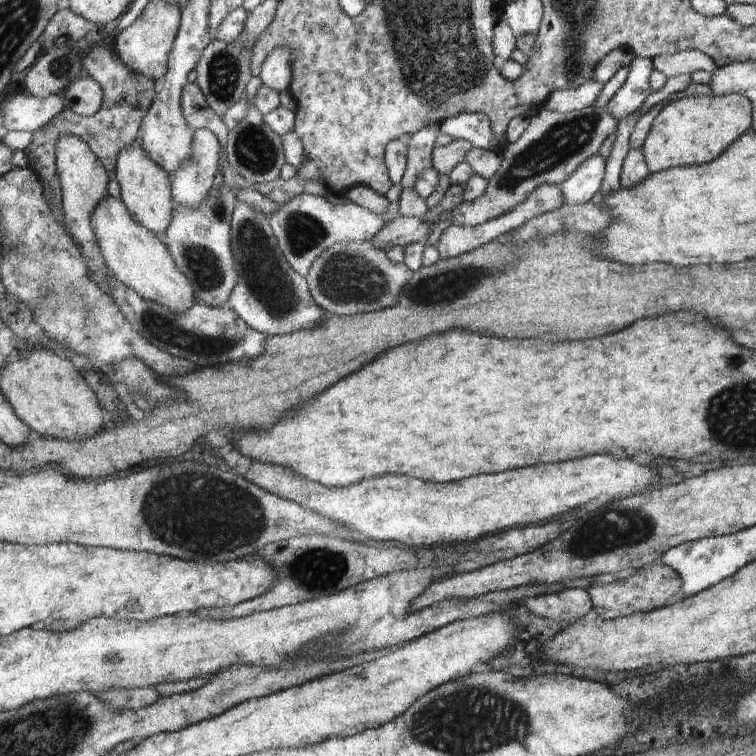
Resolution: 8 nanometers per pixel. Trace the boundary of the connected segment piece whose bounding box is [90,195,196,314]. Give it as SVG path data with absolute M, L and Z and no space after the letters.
M106 196L92 212L90 226L112 276L118 278L122 284L130 286L140 298L152 300L178 314L190 310L190 307L196 304L196 296L190 282L174 266L174 260L165 243L128 214L122 199Z

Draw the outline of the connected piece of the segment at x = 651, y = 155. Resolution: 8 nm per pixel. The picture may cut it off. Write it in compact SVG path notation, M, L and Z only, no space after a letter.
M741 94L682 98L663 106L659 111L641 148L642 154L652 174L676 166L706 164L718 158L751 126L752 105Z

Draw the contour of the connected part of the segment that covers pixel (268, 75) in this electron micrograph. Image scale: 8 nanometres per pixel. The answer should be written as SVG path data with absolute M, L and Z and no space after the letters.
M284 46L274 48L260 66L259 76L262 84L278 92L288 90L292 80L290 60L292 60L292 52L288 48Z

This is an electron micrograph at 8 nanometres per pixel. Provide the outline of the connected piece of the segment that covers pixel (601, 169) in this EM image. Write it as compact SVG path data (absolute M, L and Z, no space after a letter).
M594 155L587 158L572 174L559 184L564 205L584 204L598 197L605 175L607 159Z

